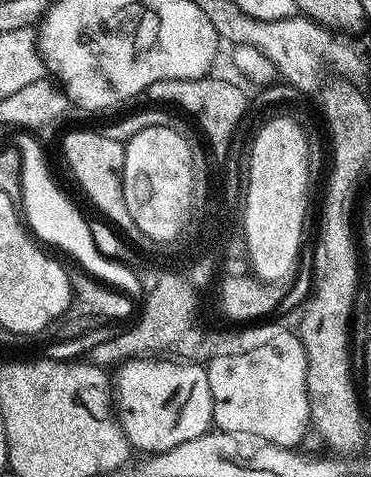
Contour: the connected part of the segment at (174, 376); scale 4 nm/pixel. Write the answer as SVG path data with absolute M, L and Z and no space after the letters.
M142 355L132 361L126 361L116 370L117 381L112 382L111 385L111 397L115 402L116 413L115 416L118 421L121 422L121 429L125 432L125 437L129 441L130 446L134 450L142 449L143 452L149 453L148 455L156 455L158 453L166 453L171 447L179 447L179 443L187 443L191 439L195 439L199 435L210 432L213 425L213 400L211 399L211 387L209 386L209 371L204 364L190 363L185 359L174 359L175 361L169 361L173 359L161 359L165 361L156 361L156 356Z

